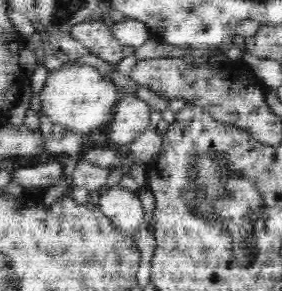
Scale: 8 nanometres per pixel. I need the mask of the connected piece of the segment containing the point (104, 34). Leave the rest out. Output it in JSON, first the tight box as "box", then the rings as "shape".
{"box":[69,19,136,64],"shape":[[[90,19],[82,21],[81,23],[74,25],[70,30],[69,34],[74,39],[77,39],[81,44],[83,44],[87,50],[91,50],[91,54],[101,57],[101,59],[104,59],[107,63],[116,64],[118,61],[125,59],[125,57],[135,54],[136,48],[119,44],[119,42],[113,38],[110,26],[105,25],[101,19],[96,21]]]}

